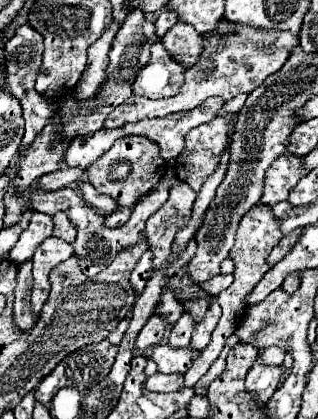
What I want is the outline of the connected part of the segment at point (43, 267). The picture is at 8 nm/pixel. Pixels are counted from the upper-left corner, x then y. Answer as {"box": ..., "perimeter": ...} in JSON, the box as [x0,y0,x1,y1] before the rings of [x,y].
{"box":[31,238,73,316],"perimeter":[[[47,238],[45,242],[39,244],[39,248],[33,254],[33,292],[31,292],[31,310],[35,316],[39,316],[43,302],[49,296],[51,284],[49,284],[49,272],[55,268],[59,262],[67,260],[73,256],[73,246],[67,244],[61,238]]]}

